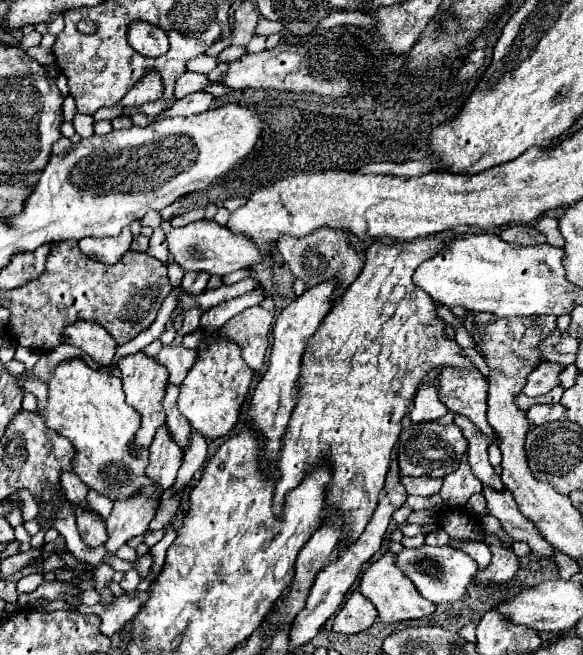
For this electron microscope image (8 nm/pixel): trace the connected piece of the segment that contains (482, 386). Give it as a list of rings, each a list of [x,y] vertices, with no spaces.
[[[439,366],[439,398],[449,412],[469,418],[479,432],[497,442],[493,428],[487,424],[487,380],[477,368]]]

